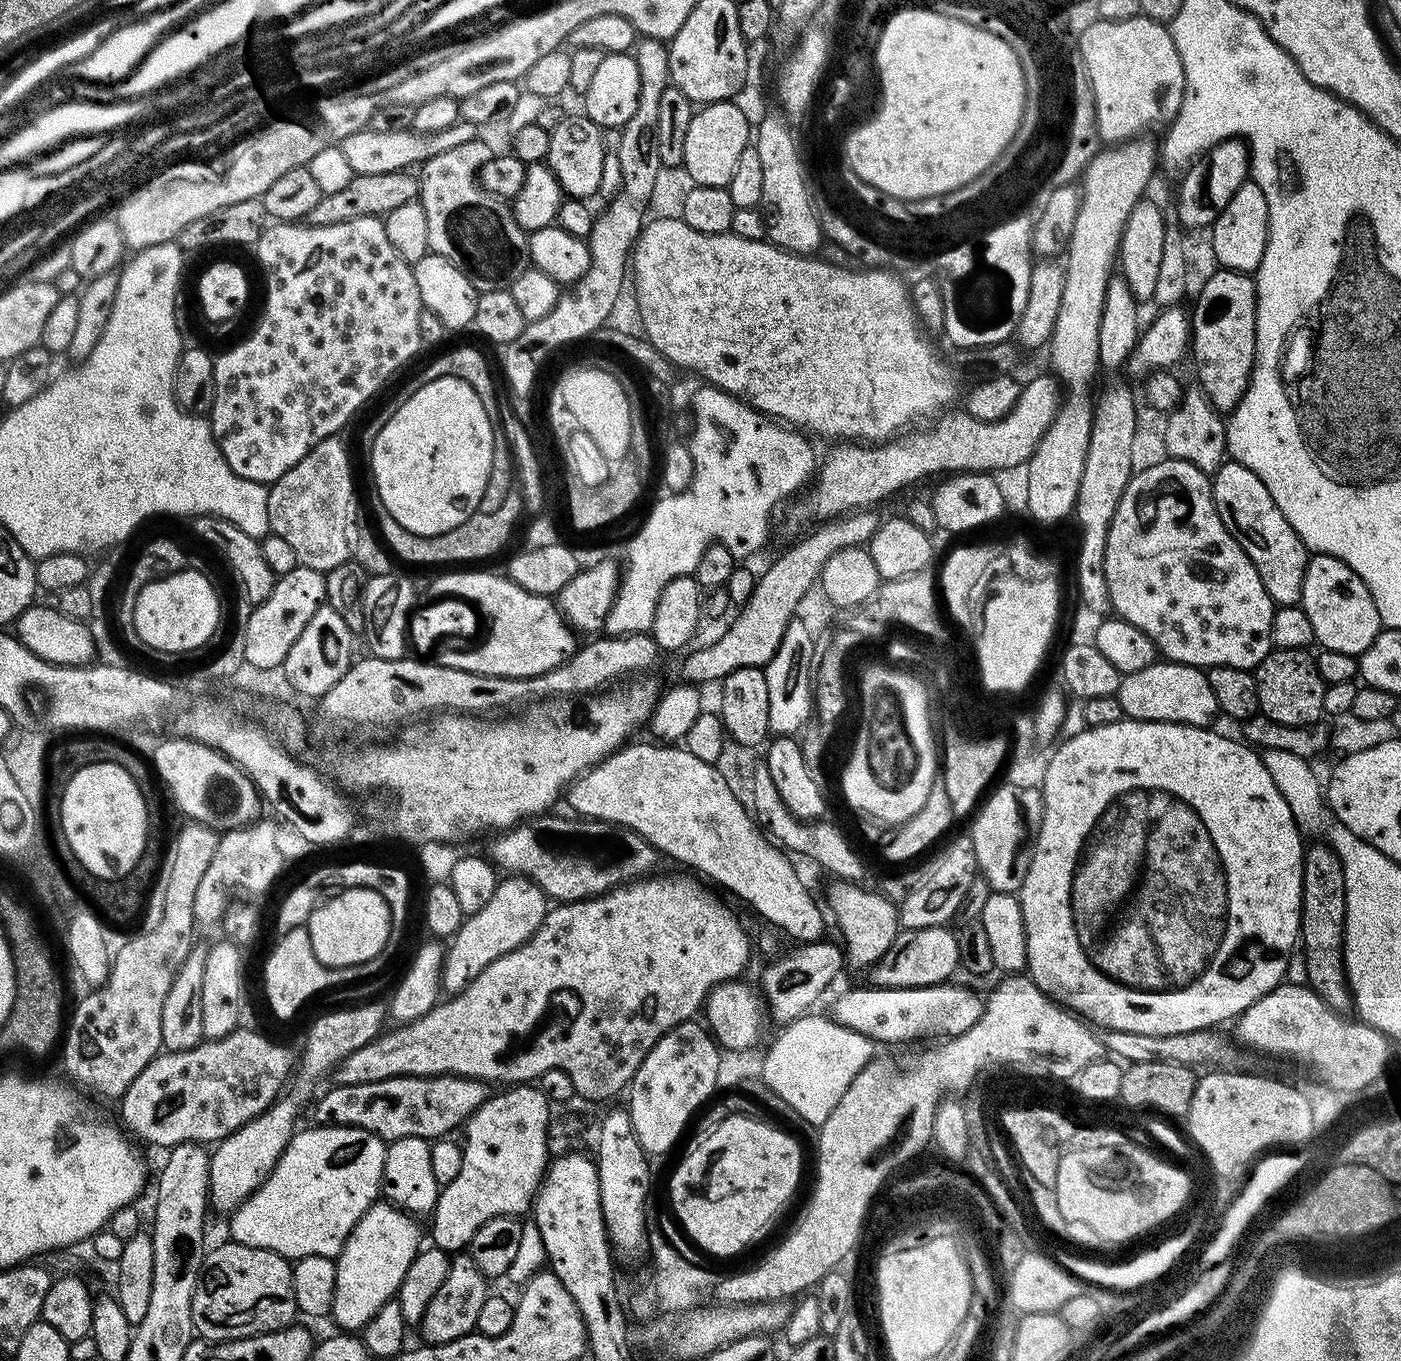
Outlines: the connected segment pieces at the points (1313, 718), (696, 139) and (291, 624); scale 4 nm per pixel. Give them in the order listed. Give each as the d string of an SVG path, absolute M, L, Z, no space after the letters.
M1273 648L1267 658L1254 669L1254 675L1258 686L1259 715L1270 718L1274 722L1282 722L1282 726L1302 726L1305 728L1307 724L1321 723L1322 717L1325 715L1324 689L1326 685L1322 674L1318 674L1316 656L1309 649Z
M719 100L697 107L692 114L690 130L686 130L686 154L682 167L693 185L727 188L742 150L750 146L750 123L732 100Z
M303 566L279 573L274 590L270 590L270 598L255 605L250 614L246 625L245 662L265 670L283 665L286 654L290 654L290 646L294 646L310 618L314 618L314 613L327 601L327 581L325 573Z

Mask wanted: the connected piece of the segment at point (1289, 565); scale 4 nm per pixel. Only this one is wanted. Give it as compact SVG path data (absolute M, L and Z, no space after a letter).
M1224 462L1211 477L1211 482L1212 497L1222 522L1238 546L1246 550L1250 562L1254 562L1262 578L1262 586L1266 586L1266 594L1270 594L1273 605L1299 604L1302 578L1310 553L1290 522L1286 522L1282 510L1278 510L1274 498L1270 498L1266 486L1262 486L1258 474L1246 470L1246 466L1241 464Z

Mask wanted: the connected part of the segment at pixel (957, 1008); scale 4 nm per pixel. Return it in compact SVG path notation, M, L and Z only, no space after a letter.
M945 982L916 988L854 988L844 993L834 1004L833 1019L870 1037L873 1042L906 1042L926 1033L943 1030L944 1036L960 1036L977 1024L984 1012L983 999L972 991Z

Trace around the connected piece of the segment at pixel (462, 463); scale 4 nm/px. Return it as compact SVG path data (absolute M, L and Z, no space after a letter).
M443 376L429 384L419 385L415 390L417 392L410 393L400 405L395 405L392 417L388 419L386 426L382 426L378 438L370 446L372 480L376 483L377 494L380 495L379 507L390 510L393 518L402 522L402 526L406 530L410 530L414 534L433 536L442 534L446 530L454 530L454 526L462 526L462 522L466 522L466 518L473 516L479 509L482 502L482 490L486 490L486 478L490 478L490 466L494 454L494 434L492 433L494 425L490 422L490 418L486 418L486 410L482 407L482 398L478 398L478 394L474 394L474 390L470 390L470 386L466 386L466 382L462 382L462 378Z

